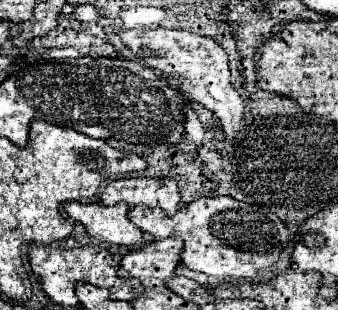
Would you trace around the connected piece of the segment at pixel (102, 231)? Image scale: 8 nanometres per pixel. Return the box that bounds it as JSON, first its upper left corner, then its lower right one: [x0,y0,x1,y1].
[64,203,144,249]

